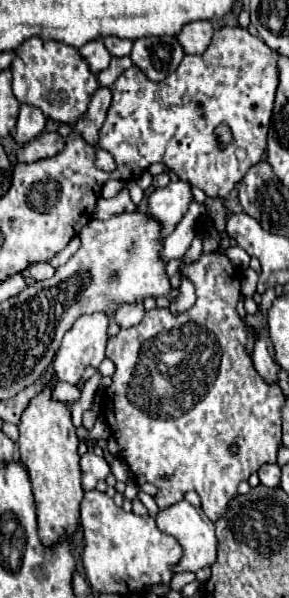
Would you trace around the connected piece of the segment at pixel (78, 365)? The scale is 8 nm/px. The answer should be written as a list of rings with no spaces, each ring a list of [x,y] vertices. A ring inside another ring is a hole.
[[[103,313],[83,315],[73,329],[65,333],[53,361],[53,371],[59,381],[77,385],[85,367],[97,367],[105,359],[109,321],[111,319]]]

